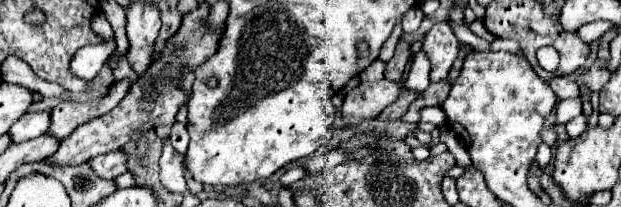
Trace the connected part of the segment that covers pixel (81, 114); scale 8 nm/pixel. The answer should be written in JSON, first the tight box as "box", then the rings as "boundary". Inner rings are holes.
{"box":[48,82,128,140],"boundary":[[[114,82],[110,86],[110,92],[106,98],[102,100],[90,100],[90,102],[60,102],[52,114],[50,114],[50,128],[48,128],[48,136],[56,136],[56,140],[64,140],[64,132],[74,132],[80,124],[104,116],[106,112],[110,112],[128,92],[128,82]]]}

